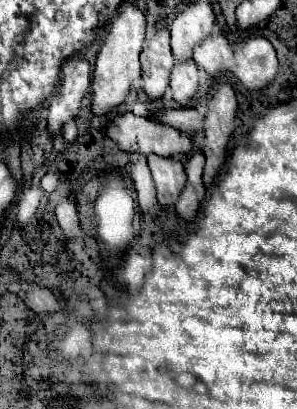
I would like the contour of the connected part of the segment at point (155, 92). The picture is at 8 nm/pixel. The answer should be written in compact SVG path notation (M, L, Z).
M159 26L155 36L147 36L141 52L141 68L143 68L143 90L151 100L161 98L169 86L169 72L175 64L169 46L169 30L167 26Z

